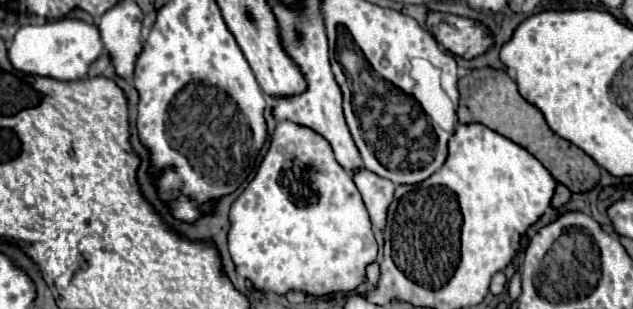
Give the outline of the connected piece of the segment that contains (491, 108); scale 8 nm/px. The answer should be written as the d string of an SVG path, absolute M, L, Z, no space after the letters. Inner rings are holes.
M483 68L483 70L473 70L469 76L459 80L459 108L457 116L461 124L471 124L479 122L497 134L513 140L515 144L523 146L529 150L551 174L557 182L565 184L573 194L585 194L593 190L599 184L601 178L601 168L595 164L593 158L589 158L583 150L567 142L565 138L557 136L545 122L541 110L533 104L529 104L517 90L517 84L503 74L503 70L493 70L493 68ZM577 152L577 156L573 156Z

